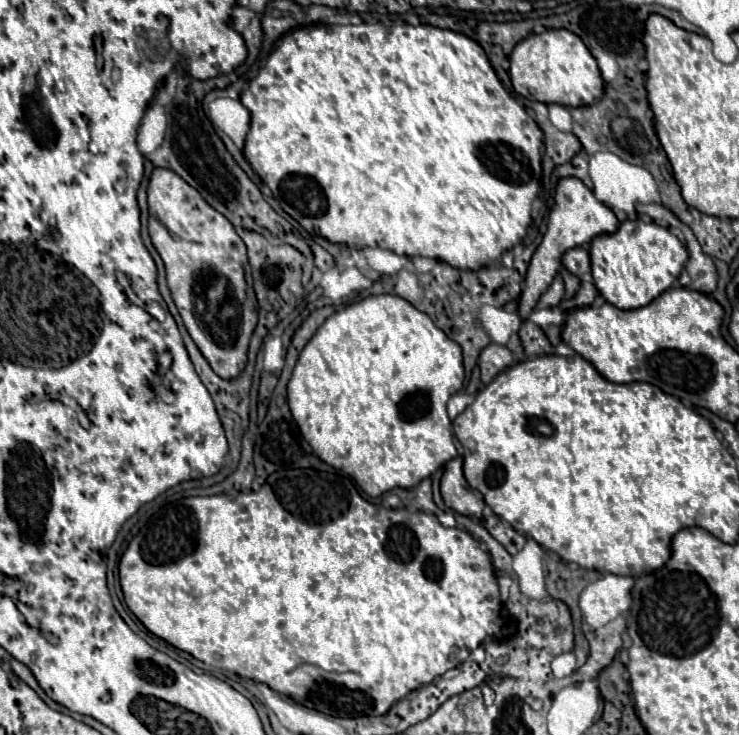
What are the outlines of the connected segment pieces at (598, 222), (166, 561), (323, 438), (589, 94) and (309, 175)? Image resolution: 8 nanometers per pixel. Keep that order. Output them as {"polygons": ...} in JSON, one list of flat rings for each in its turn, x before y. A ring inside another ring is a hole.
{"polygons":[[[576,177,562,179,558,183,558,189,556,189,554,209,552,209,550,219,548,219,548,231,546,231,540,247,534,251,534,255,530,259,530,265,528,265,528,271,526,271,522,293,520,293,520,299,518,299,520,321,528,319,528,315,536,307,540,295,550,287,550,283,556,275,556,267,560,267,562,255,568,249,590,243,594,237,604,235,604,233,614,233,616,229,618,229,618,219,612,213,612,209,608,209,604,203,600,203,580,179,576,179]],[[288,469,282,473,272,473,260,491,246,493,244,499,244,507,236,501,230,501,226,495,186,497,164,505,132,539,118,563,124,601,142,621,142,625,156,637,164,639,180,651,190,653,206,665,214,665,222,671,232,671,240,677,266,683,270,689,332,717,384,715,394,701,400,701,410,691,432,683,436,677,464,663,470,651,482,645,488,637,504,643,518,631,518,623,502,613,504,607,490,555,482,551,474,537,470,537,466,531,456,527,442,527,436,517,426,513,410,513,404,507,384,509,372,505,360,497,350,477,330,475,314,469]],[[374,295,374,297,366,297,354,305,344,307,342,311,336,311,334,315,330,315,322,327,318,329,318,333,314,333,314,337,308,341,306,349,300,353,292,379,288,383,288,405,292,411,294,421,300,427,302,437,310,443,310,447,314,449,314,453,328,465,342,469,344,473,348,473,350,477,356,479,356,483,362,487,362,491,370,497,380,497,386,491,392,491,396,487,404,487,410,489,414,485,418,485,422,479,430,477,436,469,440,469,442,465,446,465,446,461,456,457,456,447,452,441,452,429,450,429,450,419,446,415,446,403,448,399,458,393,462,389,464,383,464,367,462,367,462,349,456,341,448,339,434,323,432,319,414,309,406,299,396,297,396,295]],[[548,29,520,41,510,55,510,79,516,93,540,103,564,107,586,107,604,93,598,63,578,35,566,29]],[[380,23,320,25,314,29,300,29,282,39,278,49,268,57,264,69,260,69,258,79,252,79,250,87,240,95,240,101,252,115,244,157,270,187,282,209,310,235,358,249,380,247,406,257,430,257,462,271,478,271,498,263,506,251,526,237,526,231,532,223,532,205,538,197,542,179,542,131,514,95,503,86,488,63,484,49,462,33,432,25,412,27,406,23,394,25,392,29,386,29]]]}

